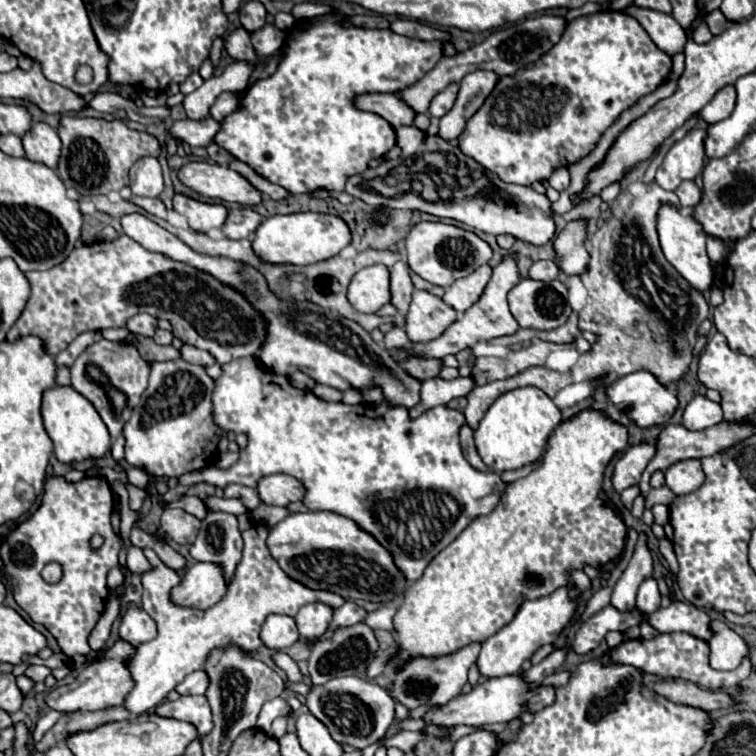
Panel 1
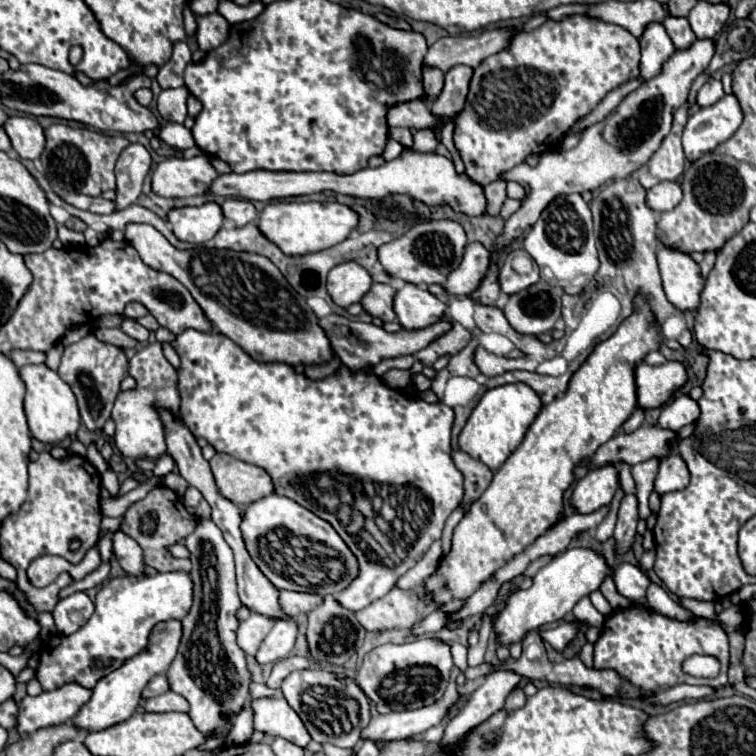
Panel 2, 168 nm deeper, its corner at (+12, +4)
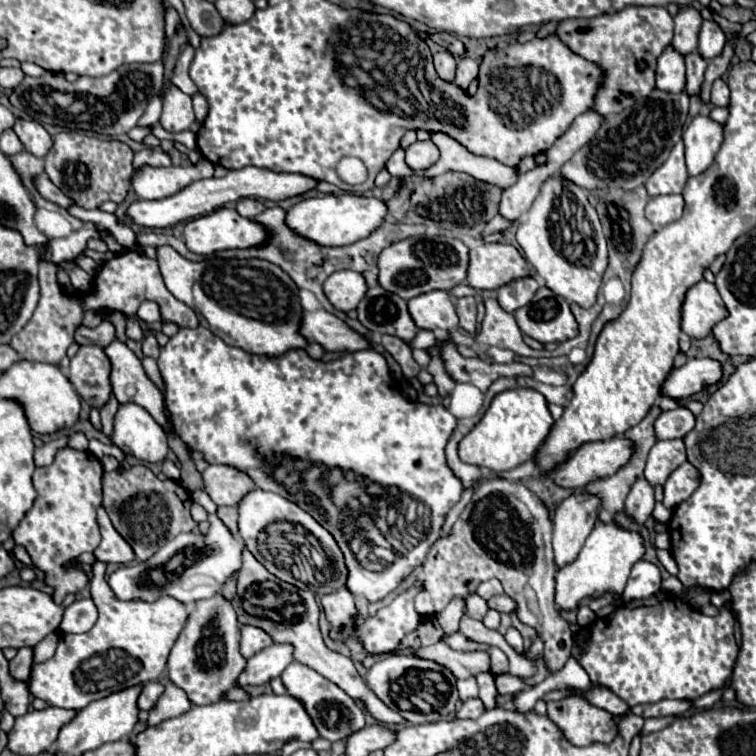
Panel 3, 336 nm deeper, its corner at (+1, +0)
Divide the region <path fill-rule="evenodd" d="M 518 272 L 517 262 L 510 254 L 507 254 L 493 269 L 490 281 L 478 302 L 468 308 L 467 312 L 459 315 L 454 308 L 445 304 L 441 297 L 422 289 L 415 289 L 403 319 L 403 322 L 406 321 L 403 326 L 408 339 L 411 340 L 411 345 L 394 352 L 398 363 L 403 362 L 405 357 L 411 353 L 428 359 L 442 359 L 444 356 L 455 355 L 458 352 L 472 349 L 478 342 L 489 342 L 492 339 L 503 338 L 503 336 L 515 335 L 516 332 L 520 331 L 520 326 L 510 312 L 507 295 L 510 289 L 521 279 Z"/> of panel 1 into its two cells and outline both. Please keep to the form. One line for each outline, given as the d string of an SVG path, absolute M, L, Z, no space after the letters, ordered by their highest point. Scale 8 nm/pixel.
M507 254L499 265L493 269L490 281L482 296L478 299L478 302L473 304L471 308L468 308L468 311L464 312L464 314L459 314L458 320L454 324L451 324L451 327L448 328L448 331L444 332L443 336L436 337L436 340L432 340L428 344L411 343L409 347L400 348L400 350L394 352L398 363L403 362L405 357L408 357L411 353L428 359L442 359L444 356L455 355L458 352L472 349L478 342L489 342L492 339L503 338L503 336L515 335L516 332L520 331L520 326L516 322L516 318L512 316L512 312L510 312L507 295L510 289L521 279L518 272L517 262L510 254Z
M415 289L403 319L406 335L411 343L428 344L444 335L458 320L458 312L431 292Z

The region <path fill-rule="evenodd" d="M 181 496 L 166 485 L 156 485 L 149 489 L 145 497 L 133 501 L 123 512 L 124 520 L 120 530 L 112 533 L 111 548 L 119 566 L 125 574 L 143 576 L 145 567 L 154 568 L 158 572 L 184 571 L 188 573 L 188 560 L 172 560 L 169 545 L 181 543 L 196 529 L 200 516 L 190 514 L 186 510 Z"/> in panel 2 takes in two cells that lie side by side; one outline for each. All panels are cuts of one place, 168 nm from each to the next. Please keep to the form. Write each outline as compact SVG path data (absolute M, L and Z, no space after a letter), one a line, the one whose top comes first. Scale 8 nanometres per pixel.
M156 485L149 489L145 497L133 501L123 512L124 520L120 524L120 530L142 548L145 567L154 568L158 572L184 571L188 573L188 560L172 560L169 555L169 545L181 543L196 529L200 516L190 514L186 510L181 496L170 490L166 485Z
M121 530L112 533L111 548L125 574L143 576L145 565L142 548Z

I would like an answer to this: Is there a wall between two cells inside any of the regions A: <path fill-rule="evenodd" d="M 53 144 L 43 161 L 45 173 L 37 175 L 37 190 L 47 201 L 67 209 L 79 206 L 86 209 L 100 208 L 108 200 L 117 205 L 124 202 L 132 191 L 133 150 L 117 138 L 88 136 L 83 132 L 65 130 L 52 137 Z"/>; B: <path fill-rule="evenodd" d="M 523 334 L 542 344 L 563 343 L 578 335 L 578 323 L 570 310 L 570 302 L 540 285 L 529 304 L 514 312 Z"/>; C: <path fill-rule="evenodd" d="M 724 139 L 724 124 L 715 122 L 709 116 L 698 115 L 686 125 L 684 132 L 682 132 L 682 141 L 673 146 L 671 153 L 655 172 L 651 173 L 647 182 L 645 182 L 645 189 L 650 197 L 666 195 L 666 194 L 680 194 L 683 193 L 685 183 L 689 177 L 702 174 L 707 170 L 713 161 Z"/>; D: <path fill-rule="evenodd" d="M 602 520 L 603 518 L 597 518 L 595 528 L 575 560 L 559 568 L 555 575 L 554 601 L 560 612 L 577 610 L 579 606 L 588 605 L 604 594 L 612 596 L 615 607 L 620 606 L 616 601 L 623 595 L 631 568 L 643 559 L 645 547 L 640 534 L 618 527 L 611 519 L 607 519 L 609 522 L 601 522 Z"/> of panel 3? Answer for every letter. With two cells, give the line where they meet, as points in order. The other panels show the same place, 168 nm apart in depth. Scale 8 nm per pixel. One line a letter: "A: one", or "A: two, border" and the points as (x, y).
A: two, border (46, 172), (50, 181), (76, 204)
B: one
C: two, border (682, 140), (686, 170), (689, 176)
D: one

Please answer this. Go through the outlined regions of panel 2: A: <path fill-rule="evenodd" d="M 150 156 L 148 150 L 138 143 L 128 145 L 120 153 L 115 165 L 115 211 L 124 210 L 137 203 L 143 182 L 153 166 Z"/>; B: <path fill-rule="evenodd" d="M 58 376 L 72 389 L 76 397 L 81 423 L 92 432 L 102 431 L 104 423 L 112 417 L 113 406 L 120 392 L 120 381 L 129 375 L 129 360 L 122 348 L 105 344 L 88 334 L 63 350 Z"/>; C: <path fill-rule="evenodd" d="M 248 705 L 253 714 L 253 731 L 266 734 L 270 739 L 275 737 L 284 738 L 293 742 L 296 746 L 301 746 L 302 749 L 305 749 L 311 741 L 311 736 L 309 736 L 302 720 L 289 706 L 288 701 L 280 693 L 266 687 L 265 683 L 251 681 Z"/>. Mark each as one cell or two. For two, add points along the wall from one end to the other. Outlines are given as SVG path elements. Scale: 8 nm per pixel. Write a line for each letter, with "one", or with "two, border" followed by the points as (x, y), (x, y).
A: one
B: one
C: two, border (277, 693), (263, 696), (249, 700)

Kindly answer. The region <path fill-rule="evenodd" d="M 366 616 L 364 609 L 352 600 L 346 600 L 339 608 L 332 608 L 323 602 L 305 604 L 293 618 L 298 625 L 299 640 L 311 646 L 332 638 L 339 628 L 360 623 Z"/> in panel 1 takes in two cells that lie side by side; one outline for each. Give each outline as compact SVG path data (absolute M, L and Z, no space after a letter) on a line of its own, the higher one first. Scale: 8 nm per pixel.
M346 600L339 608L334 609L332 621L330 621L330 625L324 634L309 639L305 641L305 643L311 646L314 645L315 642L328 640L334 636L334 632L339 630L339 628L346 628L347 626L358 624L360 621L363 621L366 616L367 612L364 609L356 603L353 603L352 600Z
M323 602L305 604L300 608L300 611L293 617L298 625L299 640L308 641L324 634L332 621L334 609Z

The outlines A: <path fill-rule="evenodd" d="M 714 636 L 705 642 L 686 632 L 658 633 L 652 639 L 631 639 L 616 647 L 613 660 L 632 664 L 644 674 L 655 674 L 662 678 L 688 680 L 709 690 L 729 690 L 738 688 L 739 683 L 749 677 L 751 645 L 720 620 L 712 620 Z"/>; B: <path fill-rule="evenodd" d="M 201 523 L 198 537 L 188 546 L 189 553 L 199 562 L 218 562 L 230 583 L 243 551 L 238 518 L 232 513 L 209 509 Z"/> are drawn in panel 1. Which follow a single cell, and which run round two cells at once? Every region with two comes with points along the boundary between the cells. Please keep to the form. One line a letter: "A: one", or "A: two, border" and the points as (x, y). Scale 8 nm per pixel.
A: two, border (707, 642), (709, 663), (715, 669), (733, 670), (748, 658)
B: one

